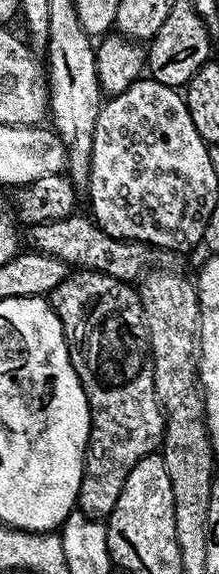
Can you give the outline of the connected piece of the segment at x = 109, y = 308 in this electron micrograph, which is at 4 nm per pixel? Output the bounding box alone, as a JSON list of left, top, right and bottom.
[49,270,163,517]

